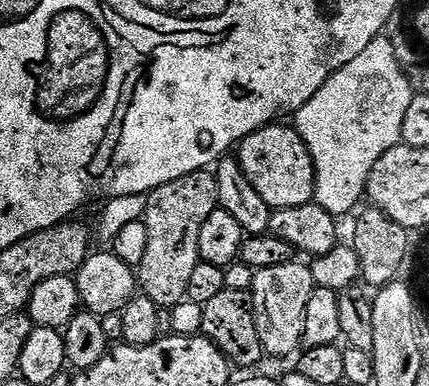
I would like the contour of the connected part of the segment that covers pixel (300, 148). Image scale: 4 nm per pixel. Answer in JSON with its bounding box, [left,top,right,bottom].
[236,122,314,210]

